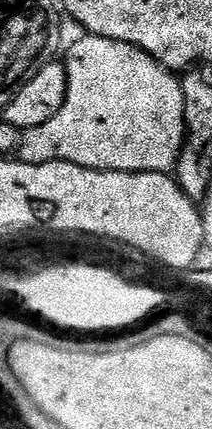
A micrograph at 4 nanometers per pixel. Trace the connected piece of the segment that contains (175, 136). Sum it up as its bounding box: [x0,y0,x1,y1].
[16,35,186,173]

